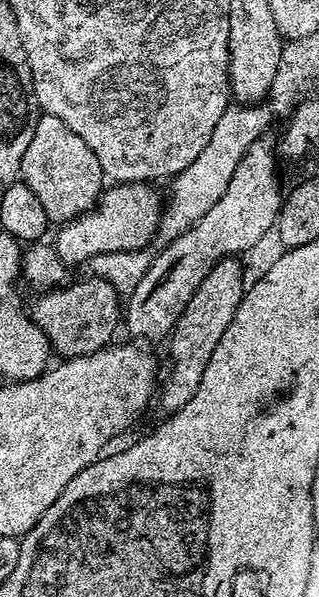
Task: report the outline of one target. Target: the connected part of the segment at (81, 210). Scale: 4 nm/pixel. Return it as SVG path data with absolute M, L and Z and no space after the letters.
M44 114L34 128L34 140L22 156L20 178L38 196L42 208L46 208L49 223L63 224L81 218L95 208L106 189L106 179L98 164L98 156L90 152L90 144L82 140L62 120L52 114Z

